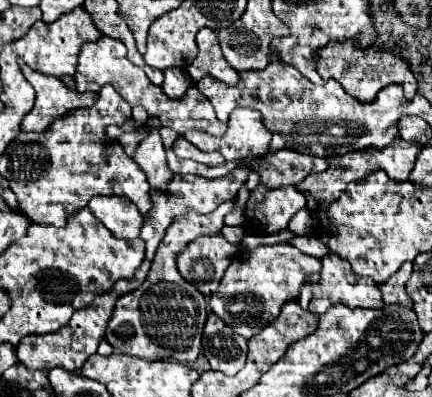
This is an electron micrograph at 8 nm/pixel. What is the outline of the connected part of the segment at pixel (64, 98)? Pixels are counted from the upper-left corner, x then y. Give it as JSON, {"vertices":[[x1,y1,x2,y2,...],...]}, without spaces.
{"vertices":[[19,61,19,67,21,67,21,73,25,75,25,79,33,85,33,89,37,93,31,113,27,113,25,119,21,121,23,133,27,133,27,131,41,133,55,119,63,117,71,109,89,107,97,101,95,93,73,93,57,77,49,77,39,71,33,71,23,61]]}

